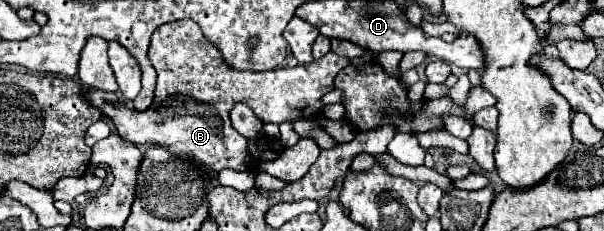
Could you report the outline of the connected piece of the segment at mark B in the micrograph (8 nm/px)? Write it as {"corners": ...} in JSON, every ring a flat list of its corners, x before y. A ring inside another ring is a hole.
{"corners":[[174,21,160,25,150,41,148,57,158,73,154,101,150,109,128,109,118,93,106,93,98,89,88,91,88,99,104,115,112,119,124,141,134,145,158,145,168,149,180,159,192,159,206,165,212,171,234,169,252,171,246,139,234,131,228,113,236,101,250,103,254,113,263,123,281,124,304,117,304,109,310,109,310,117,320,115,320,97,334,85,334,77,344,69,350,59,338,57,332,51,308,65,298,63,294,69,278,67,266,73,236,71,228,67,214,45,210,45,200,27,194,21]]}

